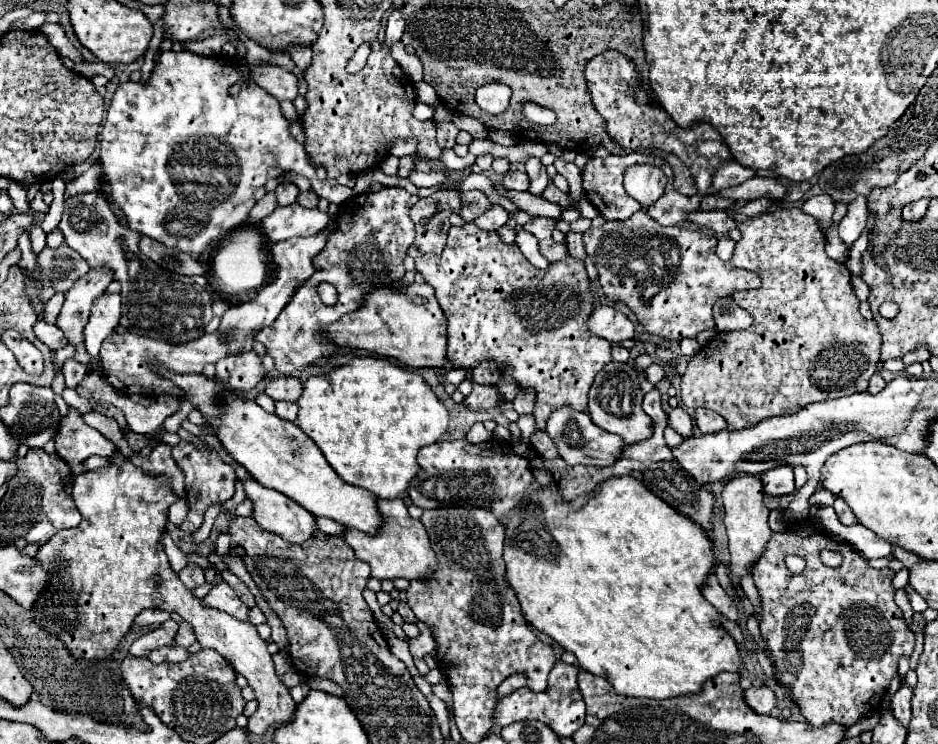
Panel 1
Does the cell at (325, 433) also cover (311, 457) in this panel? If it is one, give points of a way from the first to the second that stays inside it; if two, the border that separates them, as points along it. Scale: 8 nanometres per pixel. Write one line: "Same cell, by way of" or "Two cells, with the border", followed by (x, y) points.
Two cells, with the border (296, 422), (315, 442), (327, 463), (333, 467), (335, 473), (345, 483), (363, 487), (363, 489), (374, 493), (378, 499)

